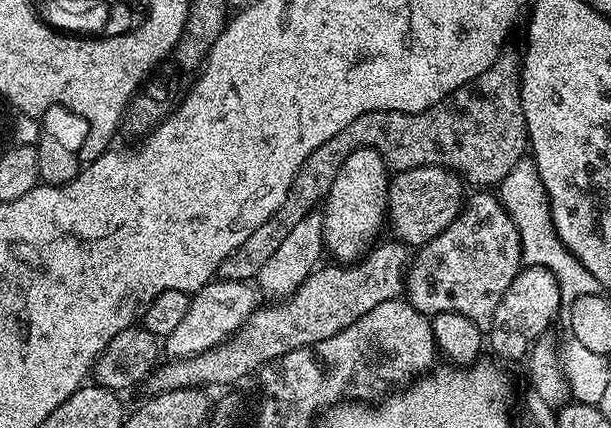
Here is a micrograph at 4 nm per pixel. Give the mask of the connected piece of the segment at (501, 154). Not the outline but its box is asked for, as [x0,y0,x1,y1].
[219,51,529,282]

